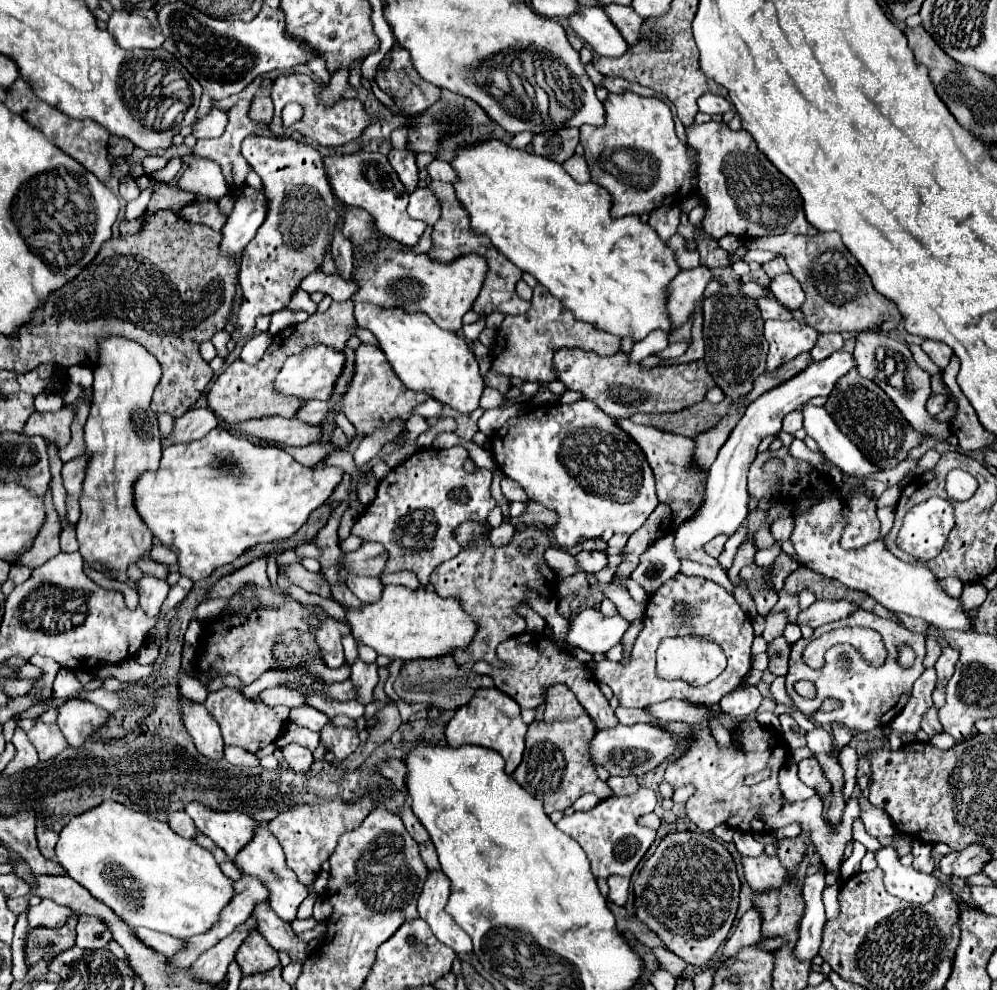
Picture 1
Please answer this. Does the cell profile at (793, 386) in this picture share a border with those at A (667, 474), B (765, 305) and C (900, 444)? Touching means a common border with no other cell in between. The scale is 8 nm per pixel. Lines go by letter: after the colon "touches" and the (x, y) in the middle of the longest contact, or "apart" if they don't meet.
A: touches (699, 505)
B: apart
C: touches (839, 379)

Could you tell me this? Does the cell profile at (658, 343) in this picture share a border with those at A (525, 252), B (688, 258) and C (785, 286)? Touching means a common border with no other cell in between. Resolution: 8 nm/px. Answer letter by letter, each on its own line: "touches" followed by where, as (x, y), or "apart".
A: touches (651, 331)
B: apart
C: apart

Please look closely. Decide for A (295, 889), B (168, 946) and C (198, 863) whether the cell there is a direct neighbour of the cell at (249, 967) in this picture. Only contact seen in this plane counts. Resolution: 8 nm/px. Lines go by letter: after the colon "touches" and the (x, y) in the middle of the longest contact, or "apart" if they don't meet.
A: apart
B: apart
C: apart

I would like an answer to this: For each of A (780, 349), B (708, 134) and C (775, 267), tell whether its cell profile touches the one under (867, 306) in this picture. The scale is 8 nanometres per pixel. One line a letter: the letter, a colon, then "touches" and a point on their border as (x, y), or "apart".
A: touches (813, 328)
B: touches (781, 233)
C: touches (784, 261)

